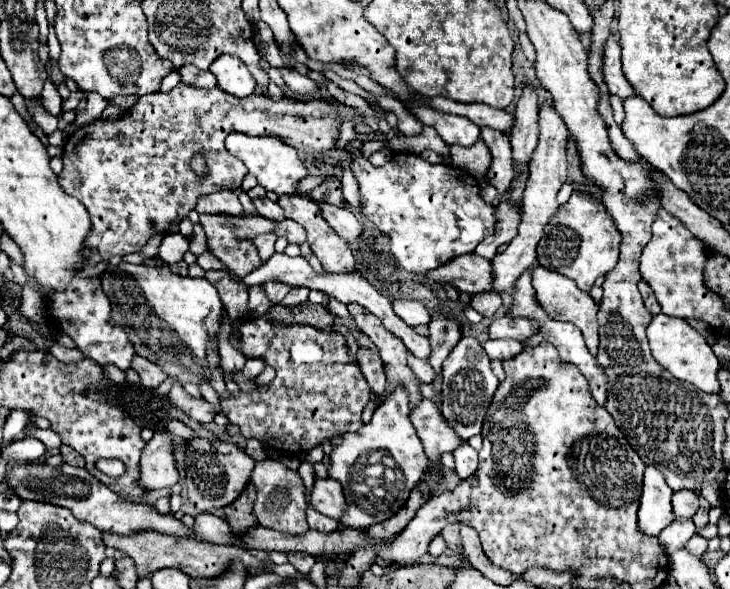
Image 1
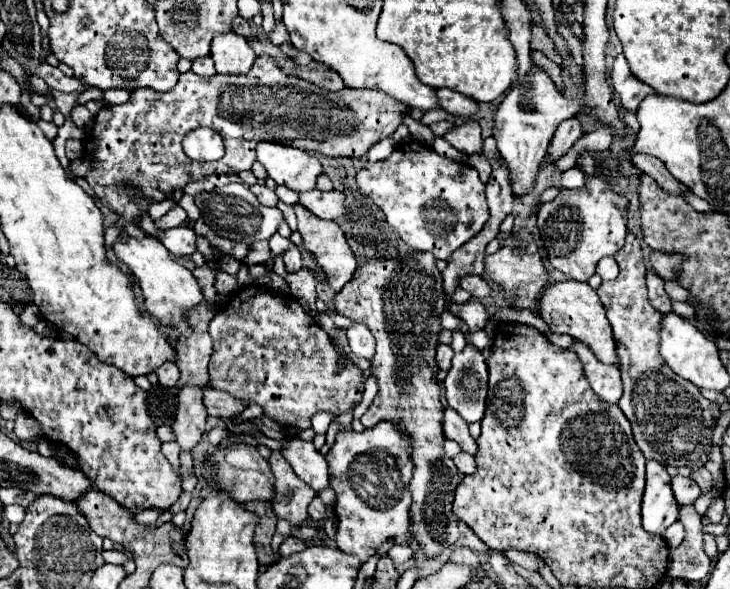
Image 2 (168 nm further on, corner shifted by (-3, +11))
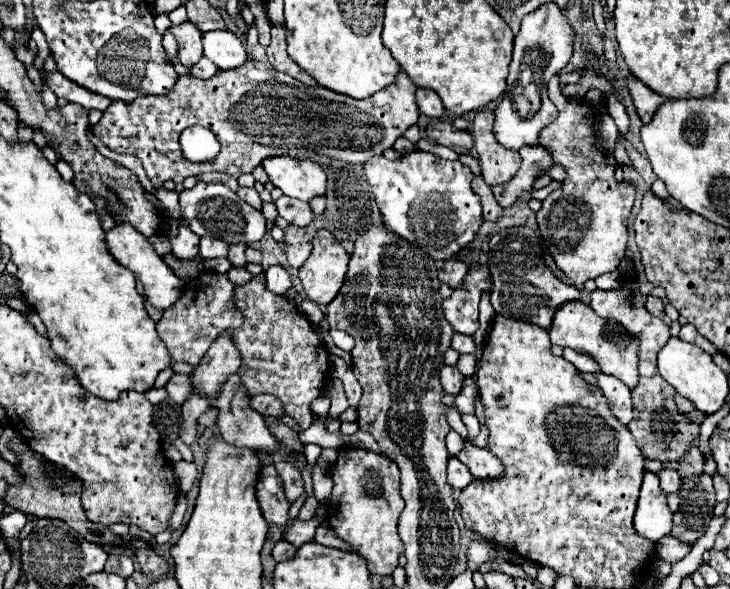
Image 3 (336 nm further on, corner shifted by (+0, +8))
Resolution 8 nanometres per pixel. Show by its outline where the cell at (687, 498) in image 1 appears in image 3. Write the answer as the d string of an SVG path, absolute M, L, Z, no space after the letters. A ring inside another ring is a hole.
M663 468L659 474L659 482L661 482L661 490L663 492L679 492L681 486L681 476L673 470L673 468Z

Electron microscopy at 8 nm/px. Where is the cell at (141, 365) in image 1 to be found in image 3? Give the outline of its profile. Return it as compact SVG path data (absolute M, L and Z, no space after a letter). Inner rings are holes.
M175 374L167 384L167 392L169 392L171 400L181 406L187 400L187 396L191 396L191 392L193 392L191 378L187 374Z

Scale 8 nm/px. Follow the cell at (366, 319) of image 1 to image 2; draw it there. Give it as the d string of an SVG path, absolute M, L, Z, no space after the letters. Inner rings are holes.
M416 253L416 255L404 255L400 259L388 259L388 267L358 269L356 275L352 277L352 281L342 291L336 293L334 305L336 305L338 313L348 315L356 323L366 325L372 331L372 335L376 337L376 355L370 359L370 363L372 363L374 375L378 377L380 389L360 421L364 427L374 427L378 421L386 419L386 421L398 423L404 431L408 431L412 435L412 459L414 459L414 475L410 481L410 491L412 491L410 515L412 515L412 523L414 523L412 533L418 539L420 547L424 549L424 555L434 557L444 549L444 545L456 543L456 539L460 535L456 517L452 515L454 489L460 483L460 477L458 477L458 469L456 469L454 461L450 457L446 457L446 453L444 453L444 433L442 433L442 409L444 407L440 403L440 391L438 391L438 383L436 383L438 365L434 361L434 349L438 345L438 331L442 329L438 315L446 309L446 299L444 299L444 291L442 291L442 273L438 271L436 259L430 253ZM388 307L390 309L398 307L396 311L400 311L400 319L396 315L388 315ZM406 341L408 341L410 353L402 355L400 349L402 349L402 343L406 343Z

